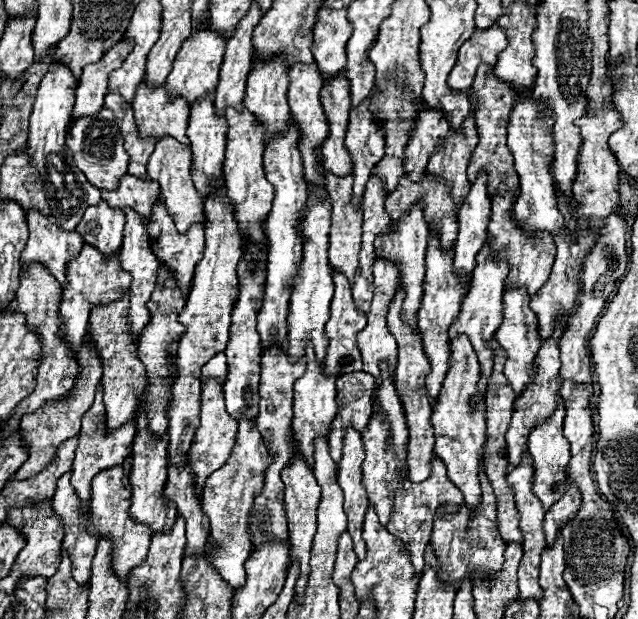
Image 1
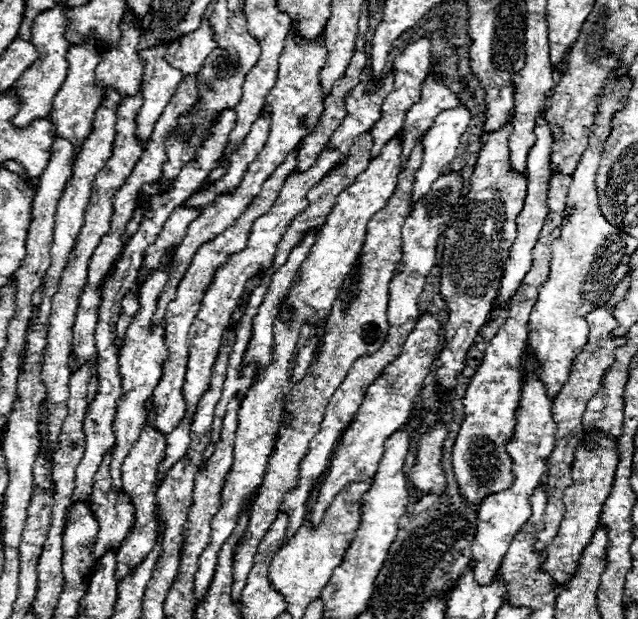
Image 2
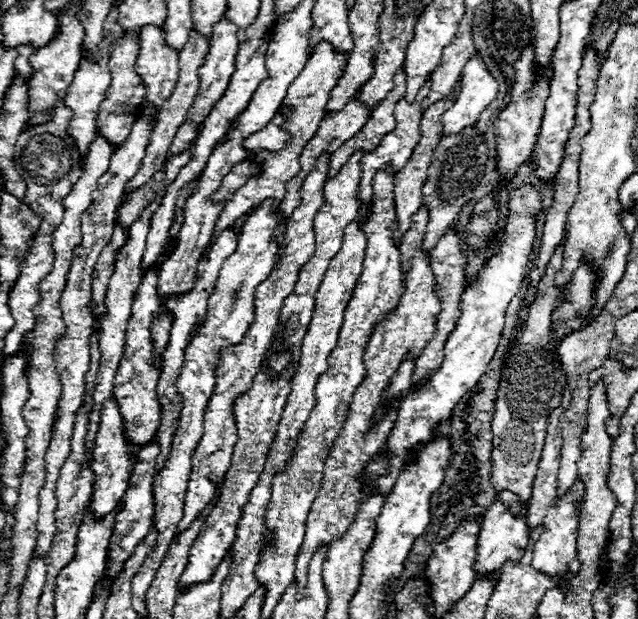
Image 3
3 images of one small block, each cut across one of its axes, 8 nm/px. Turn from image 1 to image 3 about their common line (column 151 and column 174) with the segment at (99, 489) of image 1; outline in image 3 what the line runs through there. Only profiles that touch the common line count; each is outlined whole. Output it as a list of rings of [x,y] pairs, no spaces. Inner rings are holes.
[[[320,156],[320,164],[316,166],[316,170],[304,180],[302,188],[300,188],[300,204],[294,208],[294,212],[290,214],[290,218],[286,220],[286,232],[284,232],[284,240],[280,244],[280,256],[276,258],[276,264],[272,268],[272,272],[268,274],[268,278],[256,288],[256,296],[254,296],[254,322],[250,324],[248,332],[244,334],[242,342],[236,346],[228,346],[222,350],[218,368],[216,368],[216,388],[212,392],[212,398],[208,400],[206,406],[206,416],[204,416],[204,436],[200,438],[194,454],[192,454],[192,470],[190,480],[188,482],[188,490],[186,490],[186,504],[184,504],[184,518],[180,520],[180,524],[176,526],[174,538],[180,536],[184,530],[190,528],[190,524],[196,520],[196,516],[212,502],[214,494],[216,494],[216,482],[224,478],[230,460],[232,460],[232,448],[236,444],[236,424],[234,424],[234,412],[232,412],[232,404],[234,400],[246,392],[246,388],[250,388],[252,378],[256,376],[266,348],[274,336],[276,324],[278,324],[278,314],[282,308],[282,302],[288,294],[292,294],[294,290],[294,282],[298,278],[298,270],[308,262],[308,258],[314,252],[314,230],[312,230],[312,222],[314,216],[318,212],[318,208],[322,206],[322,188],[324,188],[324,180],[326,180],[326,172],[330,164],[330,156]]]

